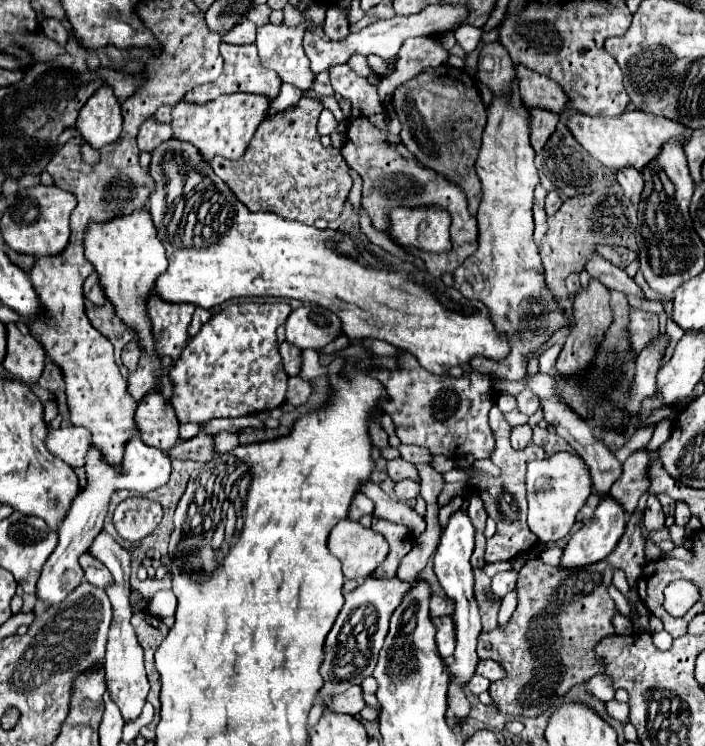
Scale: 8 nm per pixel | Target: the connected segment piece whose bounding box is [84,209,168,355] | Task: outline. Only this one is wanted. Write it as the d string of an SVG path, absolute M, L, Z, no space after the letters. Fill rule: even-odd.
M140 209L130 217L118 217L108 223L92 223L86 231L86 259L94 265L98 285L106 293L106 301L112 303L116 317L138 335L140 347L154 355L154 337L150 317L146 315L146 301L158 275L168 267L164 245L158 239L156 227L148 209Z

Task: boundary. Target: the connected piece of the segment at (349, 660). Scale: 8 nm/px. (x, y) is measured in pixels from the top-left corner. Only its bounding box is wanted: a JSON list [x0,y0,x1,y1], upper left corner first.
[318,577,412,697]

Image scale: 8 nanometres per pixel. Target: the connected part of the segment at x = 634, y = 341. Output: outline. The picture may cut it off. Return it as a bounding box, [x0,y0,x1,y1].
[626,309,658,353]

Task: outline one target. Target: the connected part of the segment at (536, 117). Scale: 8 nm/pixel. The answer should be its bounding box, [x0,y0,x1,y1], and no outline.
[528,109,560,151]

